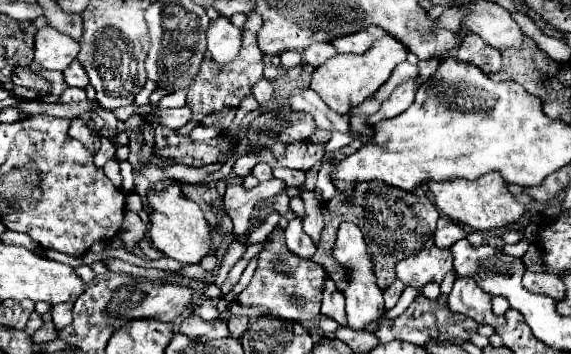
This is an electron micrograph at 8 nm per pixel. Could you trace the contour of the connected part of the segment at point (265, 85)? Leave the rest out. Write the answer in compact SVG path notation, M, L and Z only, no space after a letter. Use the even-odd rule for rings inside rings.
M263 78L253 86L252 94L259 103L264 103L272 100L273 89L270 82Z

